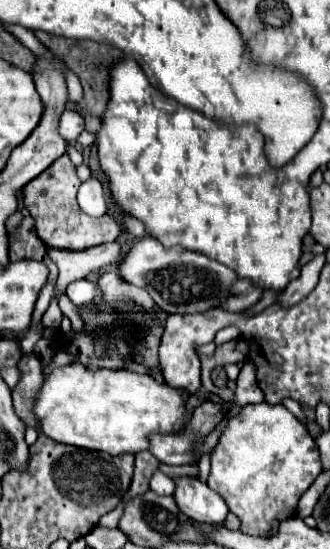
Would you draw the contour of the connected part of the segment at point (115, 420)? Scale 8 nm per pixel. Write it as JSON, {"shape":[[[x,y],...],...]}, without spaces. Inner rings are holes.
{"shape":[[[80,362],[66,364],[60,368],[50,370],[44,376],[44,382],[34,398],[34,416],[38,420],[40,430],[62,444],[86,448],[86,450],[98,450],[108,452],[112,456],[124,454],[124,452],[142,452],[148,450],[148,436],[154,432],[170,434],[174,430],[184,428],[184,400],[180,394],[180,388],[172,388],[168,384],[158,384],[148,374],[136,374],[132,370],[88,370],[86,366],[80,366]]]}

